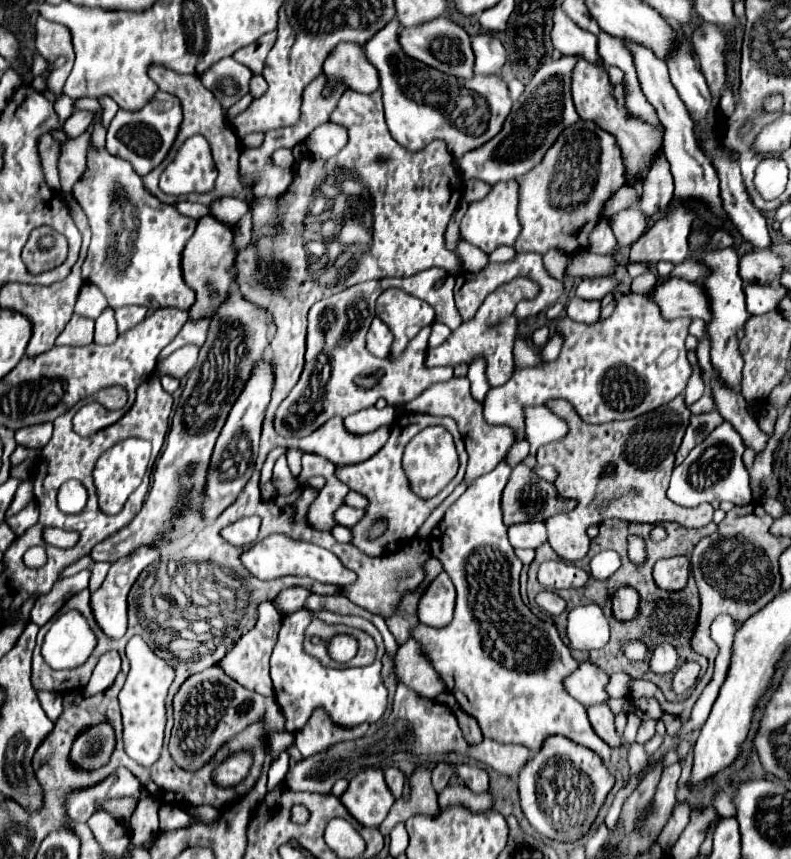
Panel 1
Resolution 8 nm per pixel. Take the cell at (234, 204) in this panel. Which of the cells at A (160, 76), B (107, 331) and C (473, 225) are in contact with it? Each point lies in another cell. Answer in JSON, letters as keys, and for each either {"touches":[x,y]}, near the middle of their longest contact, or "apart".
{"A":{"touches":[225,196]},"B":"apart","C":"apart"}

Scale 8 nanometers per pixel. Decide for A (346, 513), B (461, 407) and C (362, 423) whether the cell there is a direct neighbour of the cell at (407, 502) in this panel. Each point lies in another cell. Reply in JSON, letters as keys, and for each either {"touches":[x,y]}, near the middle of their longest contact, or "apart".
{"A":{"touches":[359,519]},"B":{"touches":[458,430]},"C":{"touches":[394,418]}}

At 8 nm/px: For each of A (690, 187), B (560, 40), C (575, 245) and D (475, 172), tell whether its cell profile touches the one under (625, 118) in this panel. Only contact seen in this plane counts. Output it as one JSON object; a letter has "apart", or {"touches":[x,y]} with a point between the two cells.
{"A":{"touches":[662,136]},"B":{"touches":[589,60]},"C":{"touches":[616,142]},"D":{"touches":[571,91]}}

